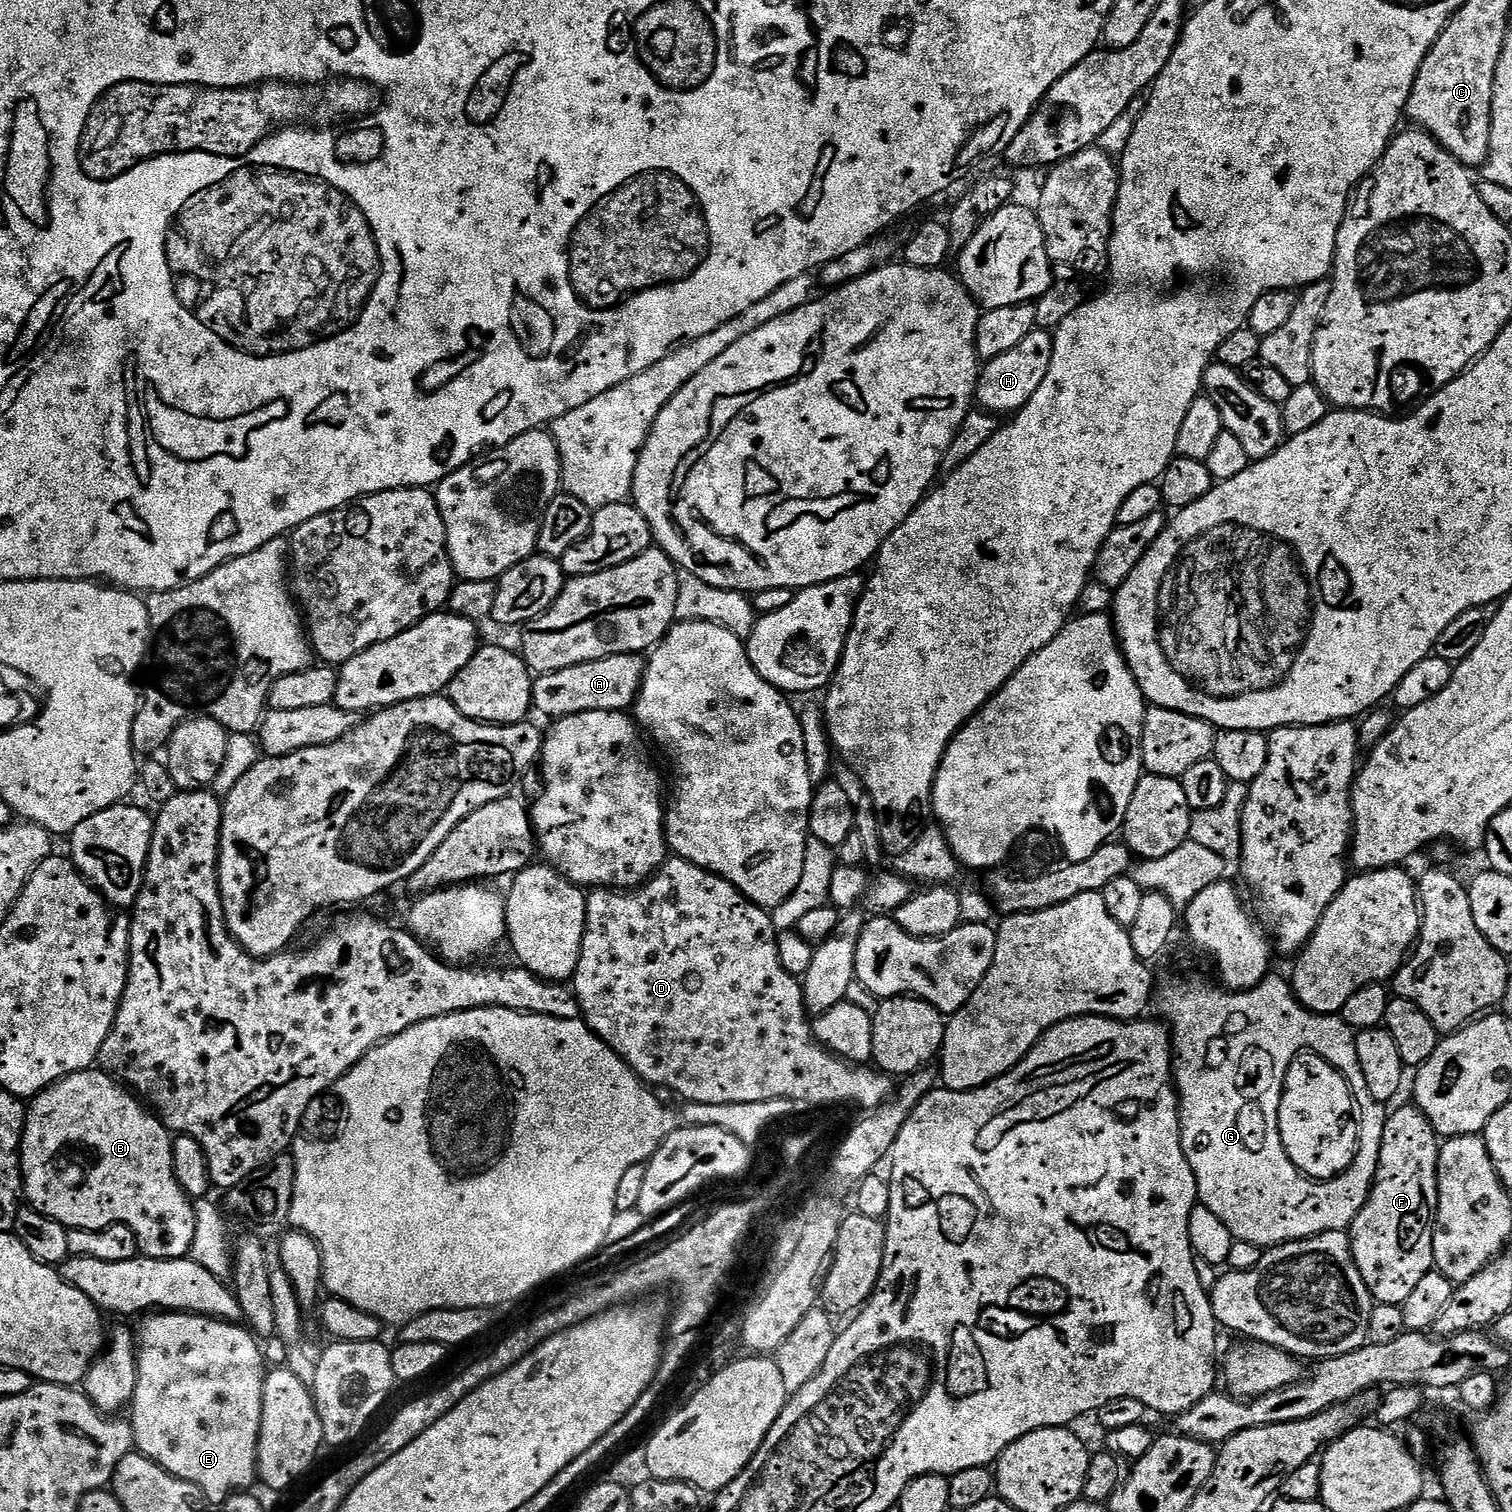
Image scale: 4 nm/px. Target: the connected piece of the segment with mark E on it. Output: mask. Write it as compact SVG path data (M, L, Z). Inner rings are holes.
M157 1311L149 1315L148 1320L138 1328L138 1359L140 1366L136 1371L136 1394L130 1405L130 1423L132 1436L139 1455L153 1460L162 1466L172 1476L185 1480L188 1484L198 1486L210 1498L212 1504L225 1504L231 1496L249 1491L252 1483L258 1480L258 1465L260 1462L260 1432L264 1418L264 1380L266 1375L266 1356L260 1352L261 1341L247 1327L239 1328L236 1322L217 1320L214 1316L198 1316L195 1312L165 1312Z

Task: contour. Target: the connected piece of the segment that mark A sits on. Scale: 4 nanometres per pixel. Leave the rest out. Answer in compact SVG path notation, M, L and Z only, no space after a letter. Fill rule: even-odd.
M627 652L582 662L566 670L546 672L535 677L532 702L535 711L559 718L583 712L624 712L635 705L644 681L646 660L643 655Z

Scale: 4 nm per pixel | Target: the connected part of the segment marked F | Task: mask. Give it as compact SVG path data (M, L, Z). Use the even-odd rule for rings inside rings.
M1415 1106L1409 1108L1400 1108L1392 1117L1383 1121L1380 1130L1380 1157L1378 1158L1378 1166L1374 1173L1374 1181L1376 1185L1368 1192L1368 1201L1360 1208L1360 1213L1352 1220L1352 1228L1350 1227L1350 1235L1352 1237L1352 1253L1354 1254L1354 1262L1358 1266L1358 1274L1362 1274L1362 1282L1366 1282L1366 1286L1370 1290L1373 1301L1376 1304L1398 1304L1403 1305L1406 1298L1410 1298L1410 1293L1414 1291L1414 1286L1418 1286L1418 1282L1422 1282L1422 1278L1426 1278L1426 1274L1433 1271L1434 1246L1432 1245L1432 1233L1436 1222L1436 1207L1438 1206L1438 1154L1440 1153L1441 1137L1436 1135L1436 1131L1432 1129L1432 1124L1426 1118L1424 1111Z

